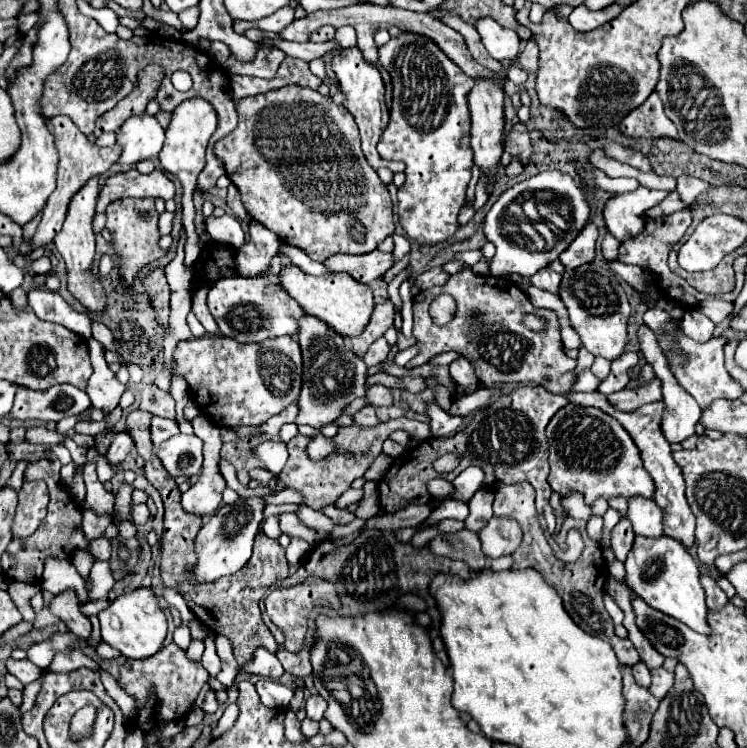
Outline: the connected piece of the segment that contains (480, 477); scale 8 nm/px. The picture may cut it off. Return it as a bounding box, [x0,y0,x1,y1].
[449,467,485,503]

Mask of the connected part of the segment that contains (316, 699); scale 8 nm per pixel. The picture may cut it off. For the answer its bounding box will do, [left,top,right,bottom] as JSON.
[305,695,327,721]

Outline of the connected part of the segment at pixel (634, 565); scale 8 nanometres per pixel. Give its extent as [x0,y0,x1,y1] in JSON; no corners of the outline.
[625,537,711,635]

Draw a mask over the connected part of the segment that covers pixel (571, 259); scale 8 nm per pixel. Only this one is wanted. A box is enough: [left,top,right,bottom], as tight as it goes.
[559,223,597,269]

